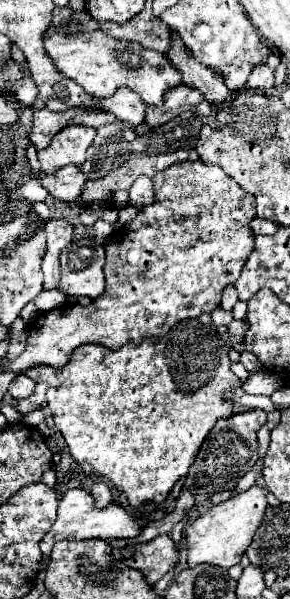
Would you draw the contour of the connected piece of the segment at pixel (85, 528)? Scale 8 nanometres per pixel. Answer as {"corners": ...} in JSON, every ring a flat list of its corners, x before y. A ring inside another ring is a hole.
{"corners":[[70,489,66,491,60,499,58,499,58,519,54,521,52,529,44,535,44,539,40,541,40,551,44,553,44,557,50,557,52,547,62,541,62,539,92,539,92,537,100,537,100,539,120,539,120,537,136,537,140,527,144,527,148,521,152,519,162,519,164,511,154,511,154,513,146,513,144,519,140,513,126,513,118,503,110,503,104,509,98,509,94,505,94,499,90,493,86,493,84,489]]}

